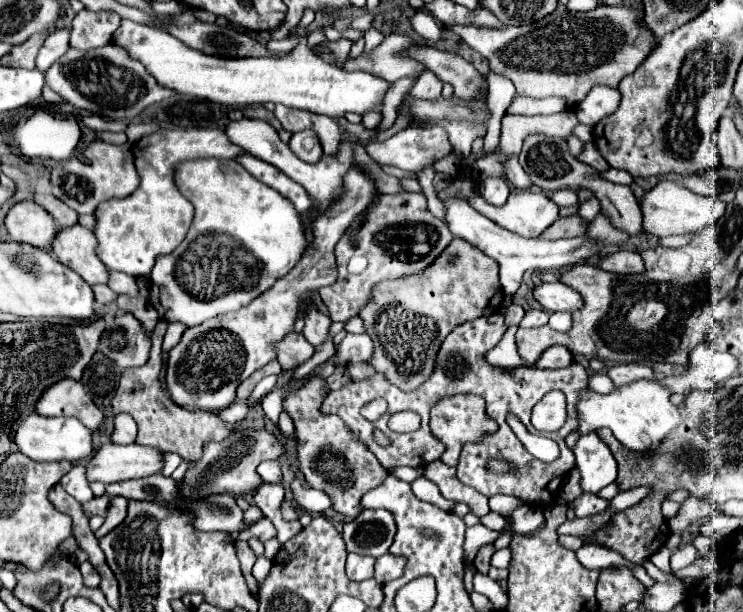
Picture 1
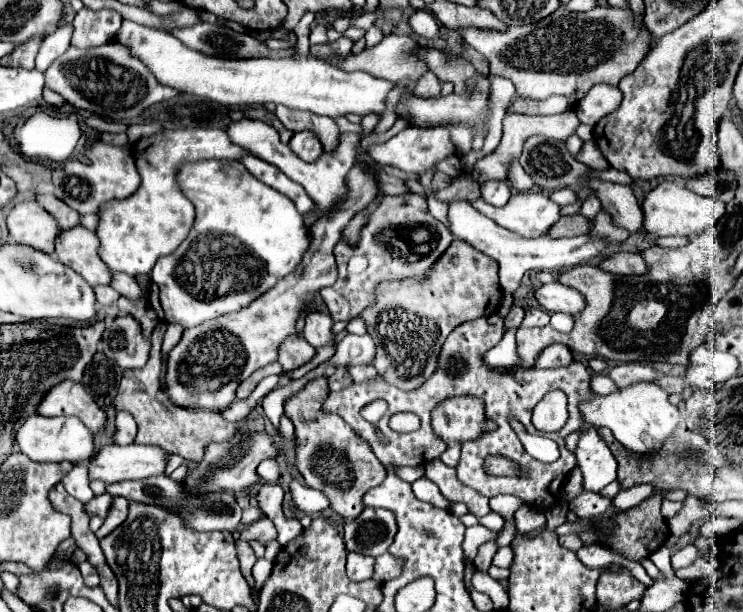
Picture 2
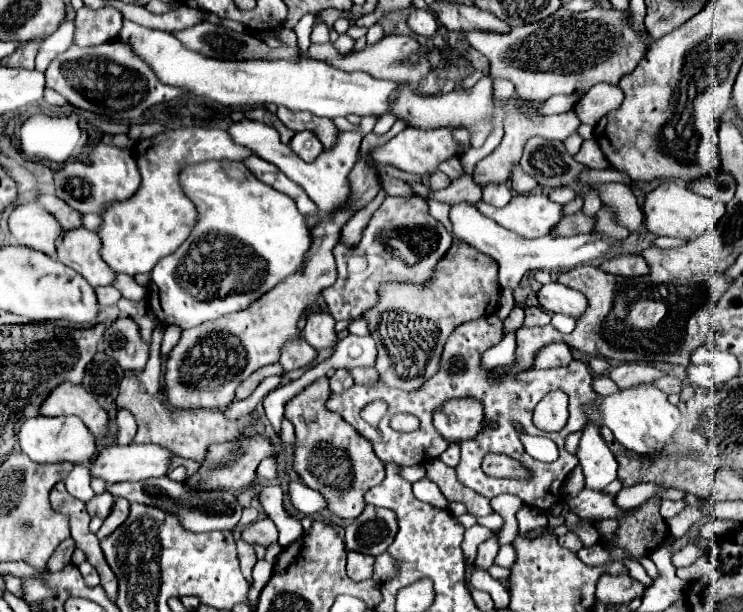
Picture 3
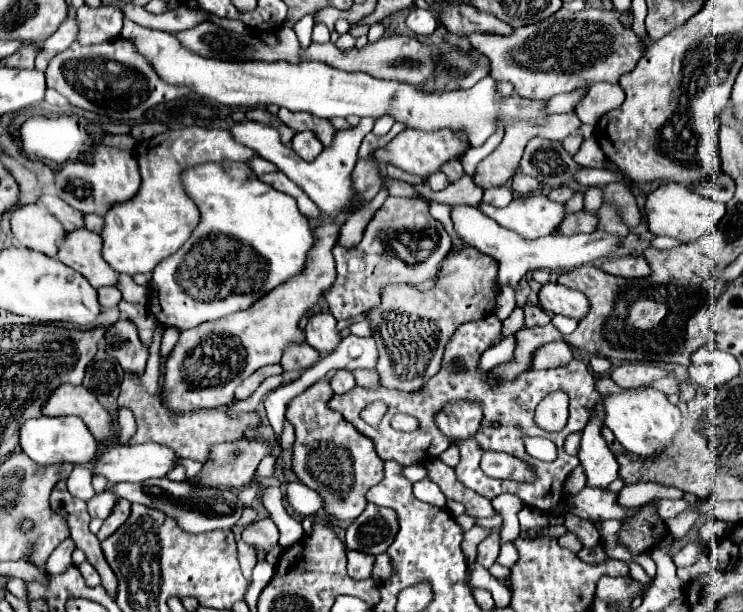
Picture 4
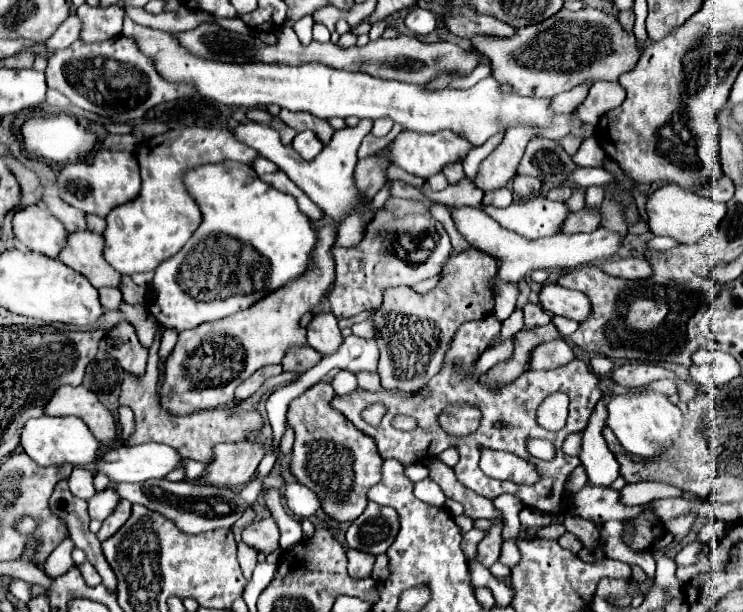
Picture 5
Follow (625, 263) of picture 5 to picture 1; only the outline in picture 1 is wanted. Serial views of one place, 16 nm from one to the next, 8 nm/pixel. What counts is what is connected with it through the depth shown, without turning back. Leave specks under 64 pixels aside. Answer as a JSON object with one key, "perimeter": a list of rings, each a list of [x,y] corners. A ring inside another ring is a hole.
{"perimeter":[[[614,252],[610,256],[604,256],[598,268],[614,274],[640,274],[644,272],[644,260],[636,252]]]}

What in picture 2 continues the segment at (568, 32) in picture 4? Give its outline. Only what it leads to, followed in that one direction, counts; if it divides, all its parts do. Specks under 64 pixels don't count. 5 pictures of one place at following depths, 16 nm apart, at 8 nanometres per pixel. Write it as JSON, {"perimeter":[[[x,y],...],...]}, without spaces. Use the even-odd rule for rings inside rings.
{"perimeter":[[[560,6],[552,16],[518,28],[508,28],[508,32],[480,32],[478,28],[468,28],[468,32],[458,32],[472,48],[484,54],[490,62],[490,74],[512,80],[516,94],[522,98],[546,100],[556,94],[564,94],[582,100],[594,84],[618,86],[620,78],[636,70],[636,64],[648,54],[652,36],[650,32],[634,28],[634,12],[630,8],[592,8],[588,12],[570,12]]]}

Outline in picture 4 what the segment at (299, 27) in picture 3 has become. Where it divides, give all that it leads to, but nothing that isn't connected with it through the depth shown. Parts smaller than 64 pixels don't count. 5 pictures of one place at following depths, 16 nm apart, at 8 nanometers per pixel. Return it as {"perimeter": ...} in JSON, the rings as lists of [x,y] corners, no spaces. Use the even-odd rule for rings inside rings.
{"perimeter":[[[304,16],[302,20],[298,20],[294,24],[294,32],[298,34],[300,44],[310,44],[310,40],[312,40],[312,26],[314,26],[314,18],[312,16]]]}

